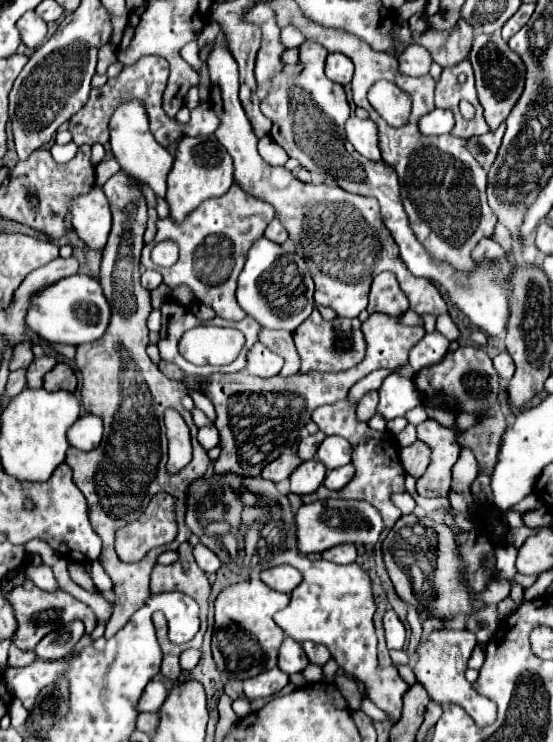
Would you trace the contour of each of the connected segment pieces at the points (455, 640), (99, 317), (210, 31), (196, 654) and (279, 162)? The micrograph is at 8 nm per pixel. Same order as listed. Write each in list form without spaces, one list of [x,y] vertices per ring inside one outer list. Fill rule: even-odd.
[[[441,630],[441,632],[433,632],[431,638],[423,640],[417,648],[417,654],[419,654],[419,660],[413,668],[415,676],[419,682],[423,682],[425,690],[429,692],[431,700],[437,702],[437,704],[457,704],[461,706],[479,726],[487,726],[487,724],[493,724],[495,722],[495,714],[497,714],[497,708],[495,704],[477,694],[471,684],[467,682],[465,678],[465,670],[467,670],[467,660],[475,648],[475,636],[469,632],[469,630]]]
[[[73,274],[55,282],[51,288],[45,288],[39,296],[35,296],[27,312],[27,326],[51,344],[79,346],[85,342],[99,340],[105,334],[109,320],[111,308],[105,300],[105,294],[101,292],[101,284],[99,280],[87,274]]]
[[[211,20],[211,22],[209,22],[205,28],[203,28],[203,32],[201,32],[199,40],[197,40],[199,50],[201,50],[203,46],[207,46],[209,42],[213,44],[213,42],[215,42],[215,38],[217,38],[217,34],[219,34],[219,24],[215,24],[215,20]]]
[[[185,650],[185,652],[181,654],[181,668],[183,668],[183,670],[195,668],[197,662],[199,662],[199,658],[201,658],[201,650]]]
[[[265,136],[265,138],[259,140],[259,154],[271,166],[283,166],[289,160],[289,156],[285,154],[285,150],[271,136]]]

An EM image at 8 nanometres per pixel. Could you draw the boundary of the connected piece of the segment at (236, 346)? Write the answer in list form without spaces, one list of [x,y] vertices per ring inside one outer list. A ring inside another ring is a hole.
[[[193,328],[179,342],[179,352],[191,364],[231,364],[245,346],[245,336],[231,328]]]

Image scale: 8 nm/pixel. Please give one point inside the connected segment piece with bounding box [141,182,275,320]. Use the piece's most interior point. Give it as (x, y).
(213, 240)

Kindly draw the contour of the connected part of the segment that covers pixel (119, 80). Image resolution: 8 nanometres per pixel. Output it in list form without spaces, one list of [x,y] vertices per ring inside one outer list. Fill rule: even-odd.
[[[145,56],[131,68],[123,68],[123,72],[115,80],[107,80],[105,86],[93,88],[87,104],[69,120],[69,132],[73,134],[73,142],[75,144],[105,144],[109,140],[107,124],[109,124],[111,114],[127,96],[133,96],[133,98],[145,102],[149,122],[151,122],[151,132],[159,140],[159,144],[163,144],[167,148],[173,140],[177,140],[177,136],[181,132],[181,124],[177,120],[169,118],[161,108],[161,94],[165,90],[167,76],[169,76],[167,60],[163,60],[161,56]]]

